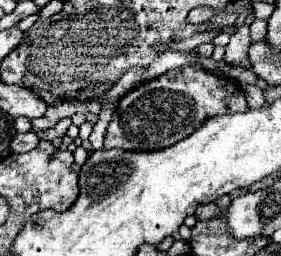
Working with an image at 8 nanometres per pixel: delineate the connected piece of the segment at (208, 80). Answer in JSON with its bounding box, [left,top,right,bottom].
[104,66,248,152]

